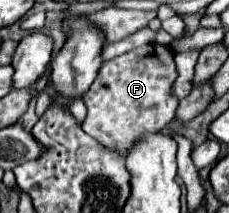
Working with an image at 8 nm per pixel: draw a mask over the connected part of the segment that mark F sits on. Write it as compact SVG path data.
M147 44L123 56L117 56L97 72L95 82L83 94L87 116L83 130L101 144L125 150L143 132L161 132L171 124L177 110L177 98L171 96L171 86L177 78L173 52L161 44Z

